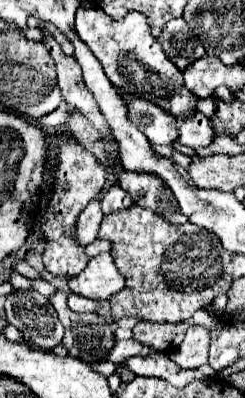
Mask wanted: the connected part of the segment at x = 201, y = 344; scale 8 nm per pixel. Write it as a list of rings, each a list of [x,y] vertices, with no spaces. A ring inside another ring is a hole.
[[[190,327],[182,345],[170,353],[170,359],[182,369],[198,369],[208,361],[210,333],[204,327]]]

